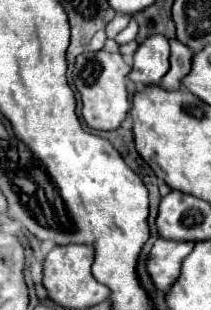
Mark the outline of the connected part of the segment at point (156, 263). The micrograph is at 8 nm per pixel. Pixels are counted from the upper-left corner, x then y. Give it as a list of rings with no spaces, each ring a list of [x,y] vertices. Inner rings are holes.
[[[158,239],[152,247],[152,257],[148,261],[148,271],[160,289],[170,289],[172,283],[180,277],[182,261],[188,257],[194,249],[194,243],[190,241],[166,241]]]

